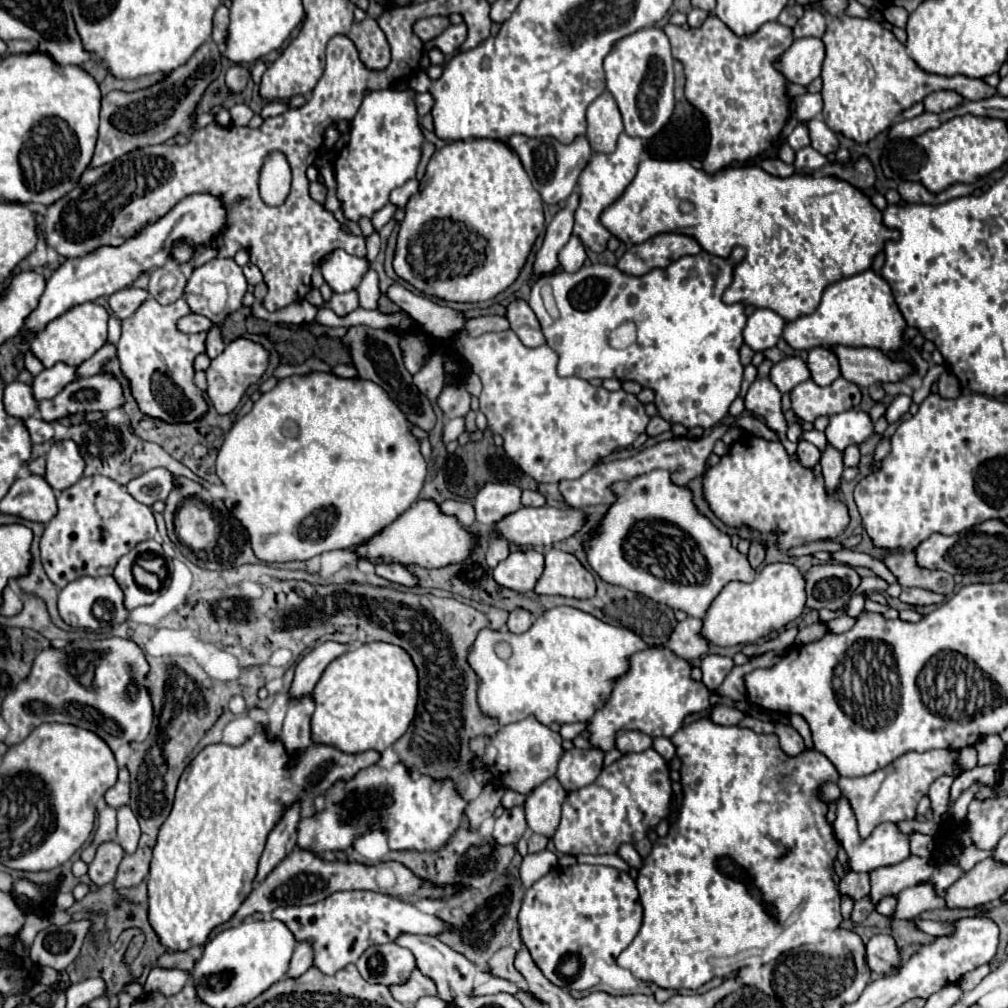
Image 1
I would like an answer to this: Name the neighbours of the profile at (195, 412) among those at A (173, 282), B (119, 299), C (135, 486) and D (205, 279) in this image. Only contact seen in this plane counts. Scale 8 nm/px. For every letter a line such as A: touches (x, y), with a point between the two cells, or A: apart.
A: touches (164, 304)
B: touches (136, 309)
C: apart
D: touches (187, 304)

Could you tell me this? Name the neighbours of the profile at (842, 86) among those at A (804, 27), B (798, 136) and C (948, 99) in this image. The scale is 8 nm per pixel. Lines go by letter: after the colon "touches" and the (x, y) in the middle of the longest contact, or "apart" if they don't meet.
A: touches (825, 28)
B: apart
C: touches (943, 90)

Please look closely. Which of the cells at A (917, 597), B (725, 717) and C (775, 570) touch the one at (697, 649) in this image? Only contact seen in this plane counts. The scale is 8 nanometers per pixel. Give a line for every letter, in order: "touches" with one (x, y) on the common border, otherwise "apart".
A: apart
B: apart
C: touches (700, 633)

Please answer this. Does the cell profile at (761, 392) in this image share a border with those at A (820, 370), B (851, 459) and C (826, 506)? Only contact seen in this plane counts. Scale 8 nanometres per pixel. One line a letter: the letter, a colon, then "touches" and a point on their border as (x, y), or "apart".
A: apart
B: apart
C: touches (785, 449)

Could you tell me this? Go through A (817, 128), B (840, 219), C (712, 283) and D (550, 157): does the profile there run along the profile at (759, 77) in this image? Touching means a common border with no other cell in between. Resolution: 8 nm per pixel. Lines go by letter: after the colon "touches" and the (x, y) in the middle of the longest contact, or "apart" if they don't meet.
A: apart
B: touches (726, 166)
C: apart
D: apart

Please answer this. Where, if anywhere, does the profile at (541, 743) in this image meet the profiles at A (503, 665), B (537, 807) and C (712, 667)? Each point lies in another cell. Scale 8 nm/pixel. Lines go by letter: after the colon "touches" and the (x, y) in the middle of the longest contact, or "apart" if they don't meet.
A: touches (529, 716)
B: touches (540, 784)
C: apart

